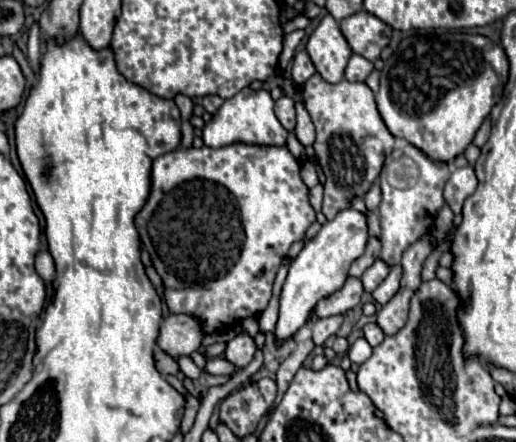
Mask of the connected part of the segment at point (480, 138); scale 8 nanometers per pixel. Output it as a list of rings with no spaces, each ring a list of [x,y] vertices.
[[[486,119],[486,121],[480,125],[480,129],[478,129],[476,137],[474,137],[474,145],[476,145],[476,147],[482,147],[482,145],[488,141],[488,137],[490,137],[490,127],[492,127],[490,119]]]

